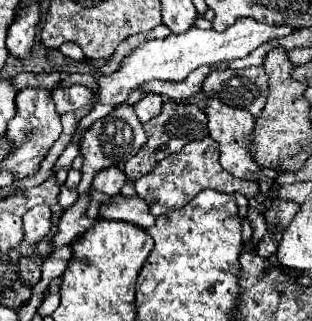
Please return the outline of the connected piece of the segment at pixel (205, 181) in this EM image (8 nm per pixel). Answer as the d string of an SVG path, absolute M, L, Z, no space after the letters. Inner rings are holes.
M204 137L184 145L180 153L168 155L166 159L162 159L154 171L134 181L134 189L136 189L136 195L148 203L152 215L162 215L172 209L184 207L202 189L216 189L220 193L242 193L244 197L252 199L258 193L258 183L230 177L230 173L226 173L218 161L218 147L214 145L214 139Z

